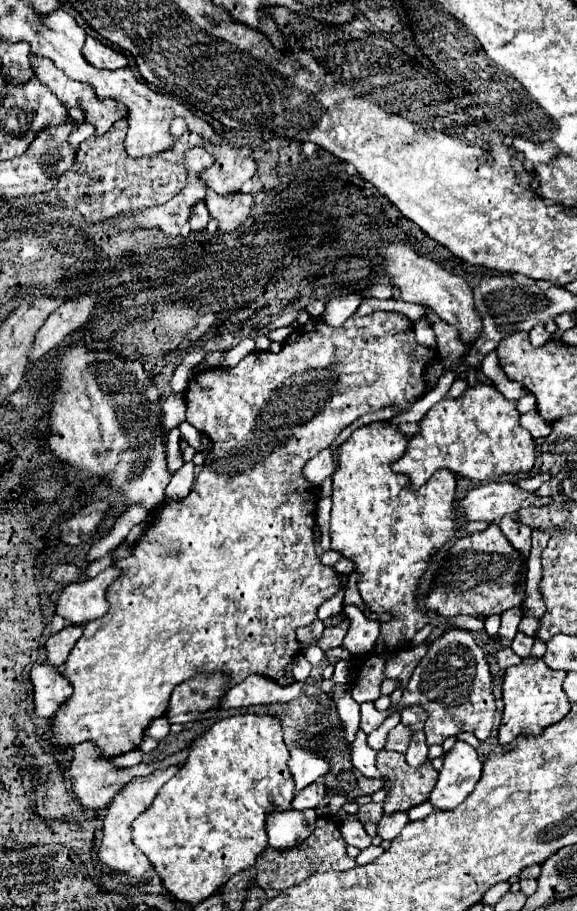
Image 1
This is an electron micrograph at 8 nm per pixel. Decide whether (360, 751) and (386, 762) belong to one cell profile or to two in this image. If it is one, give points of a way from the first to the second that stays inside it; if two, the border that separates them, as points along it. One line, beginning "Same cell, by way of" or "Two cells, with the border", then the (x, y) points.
Two cells, with the border (378, 751), (375, 762), (376, 767), (385, 778), (389, 778), (392, 782), (391, 791), (387, 795)

